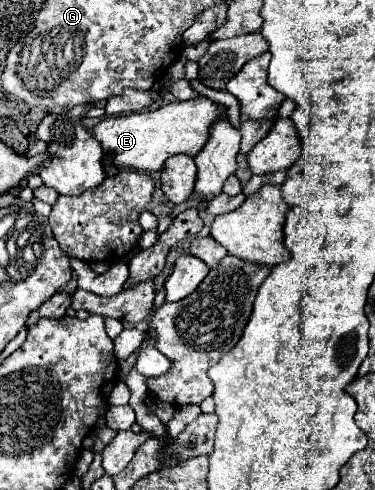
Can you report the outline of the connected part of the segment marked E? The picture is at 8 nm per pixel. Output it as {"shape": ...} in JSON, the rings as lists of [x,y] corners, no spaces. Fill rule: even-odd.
{"shape":[[[193,98],[185,102],[173,102],[161,106],[151,112],[133,112],[127,116],[111,116],[103,118],[95,128],[91,128],[91,136],[101,142],[105,156],[111,166],[131,168],[139,172],[155,172],[161,170],[165,160],[175,154],[195,156],[207,142],[211,124],[219,118],[219,106],[209,98]]]}

